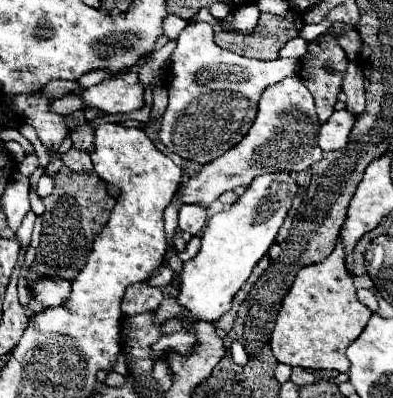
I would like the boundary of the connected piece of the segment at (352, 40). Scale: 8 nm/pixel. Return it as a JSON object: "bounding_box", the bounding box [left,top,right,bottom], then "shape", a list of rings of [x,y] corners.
{"bounding_box":[337,30,361,62],"shape":[[[349,30],[345,36],[337,36],[339,44],[347,50],[347,58],[351,62],[357,60],[359,52],[361,52],[361,40],[359,40],[359,32],[357,30]]]}

